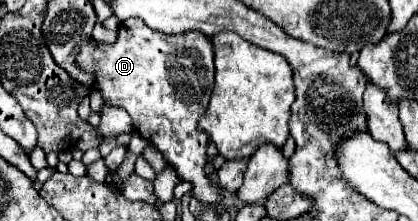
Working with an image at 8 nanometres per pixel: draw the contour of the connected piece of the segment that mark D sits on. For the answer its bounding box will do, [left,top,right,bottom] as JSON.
[76,18,220,204]

